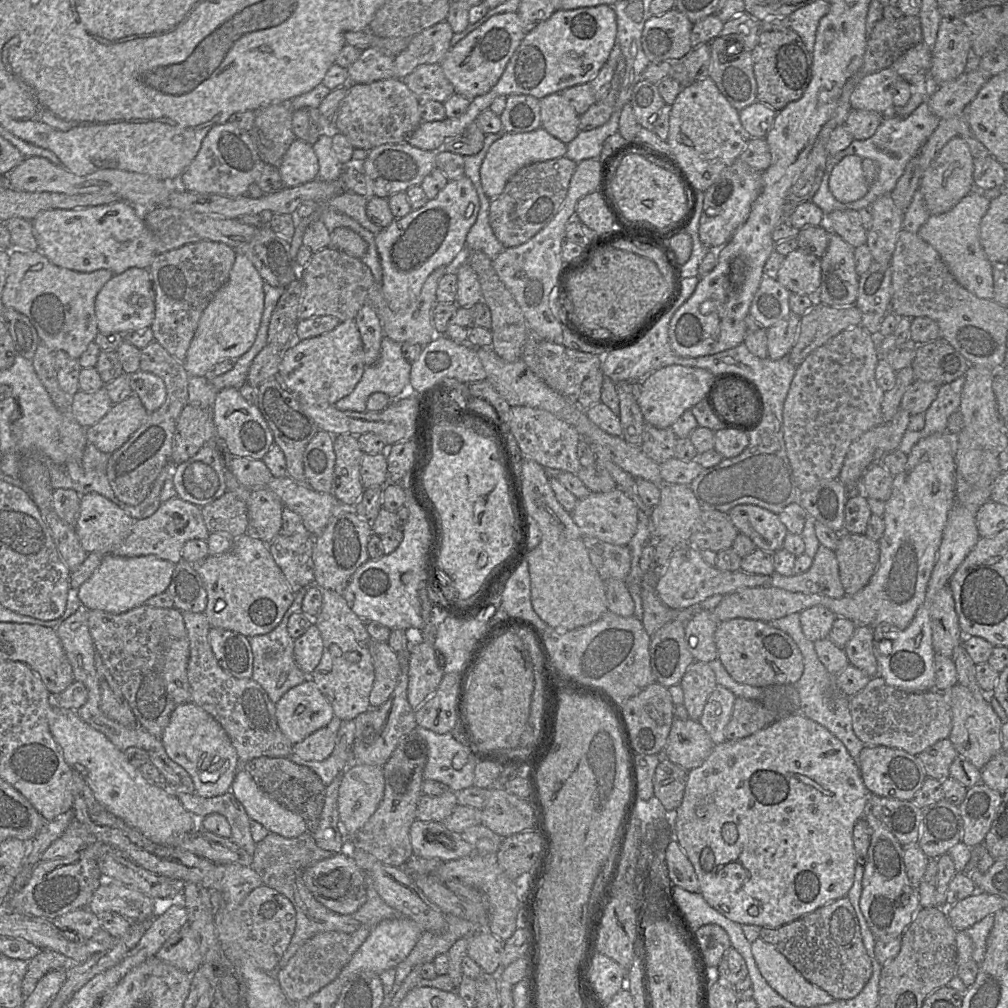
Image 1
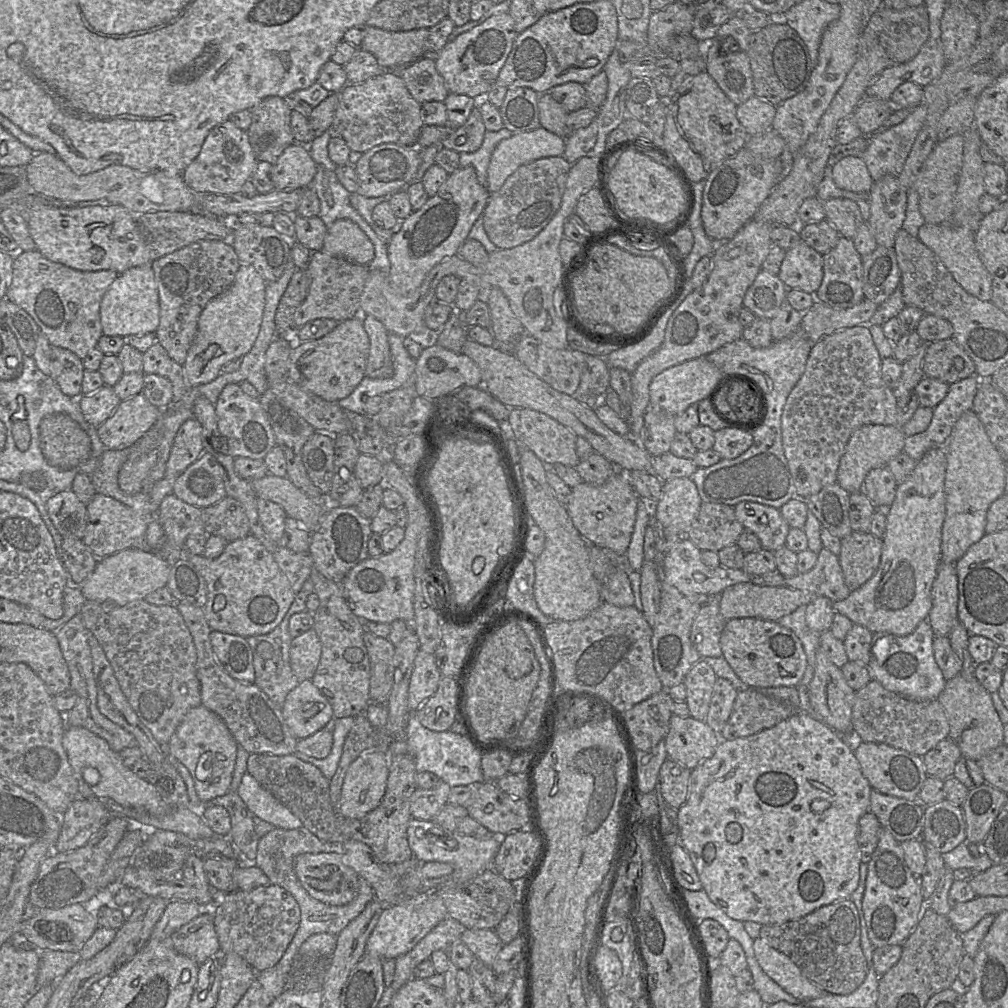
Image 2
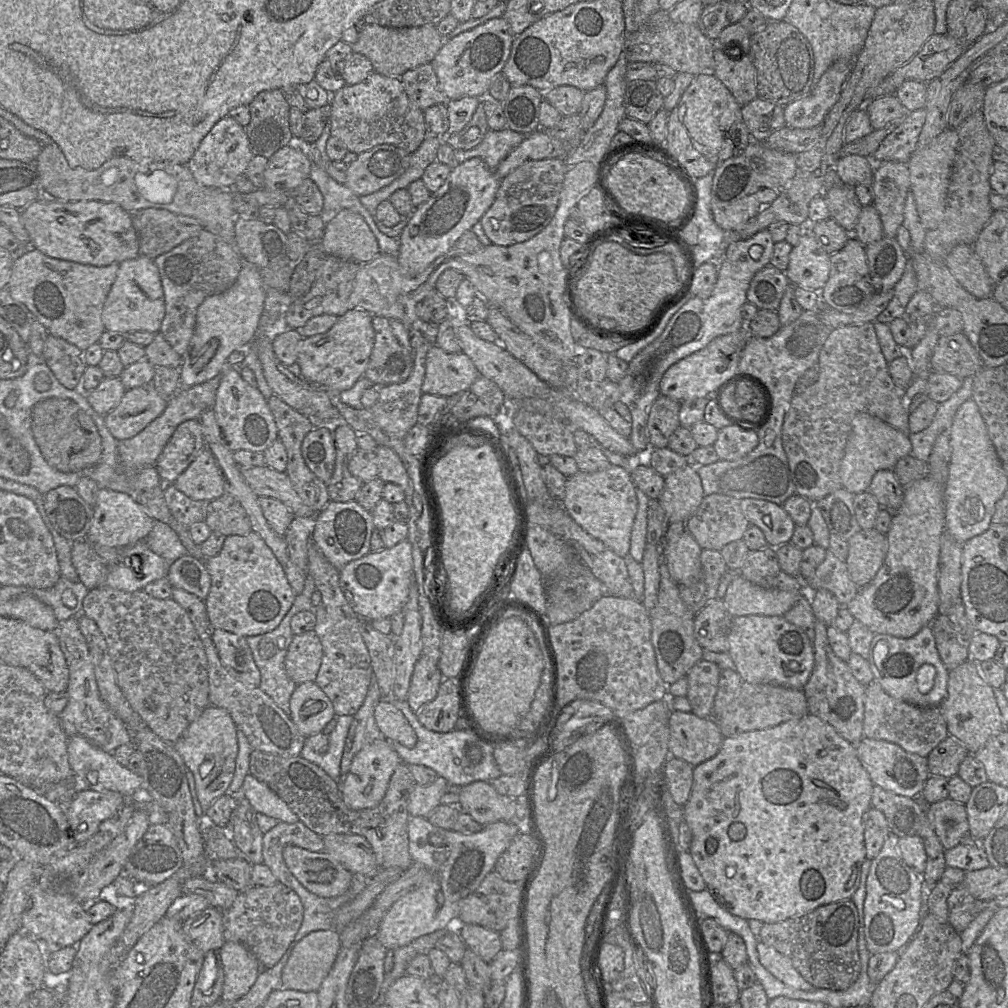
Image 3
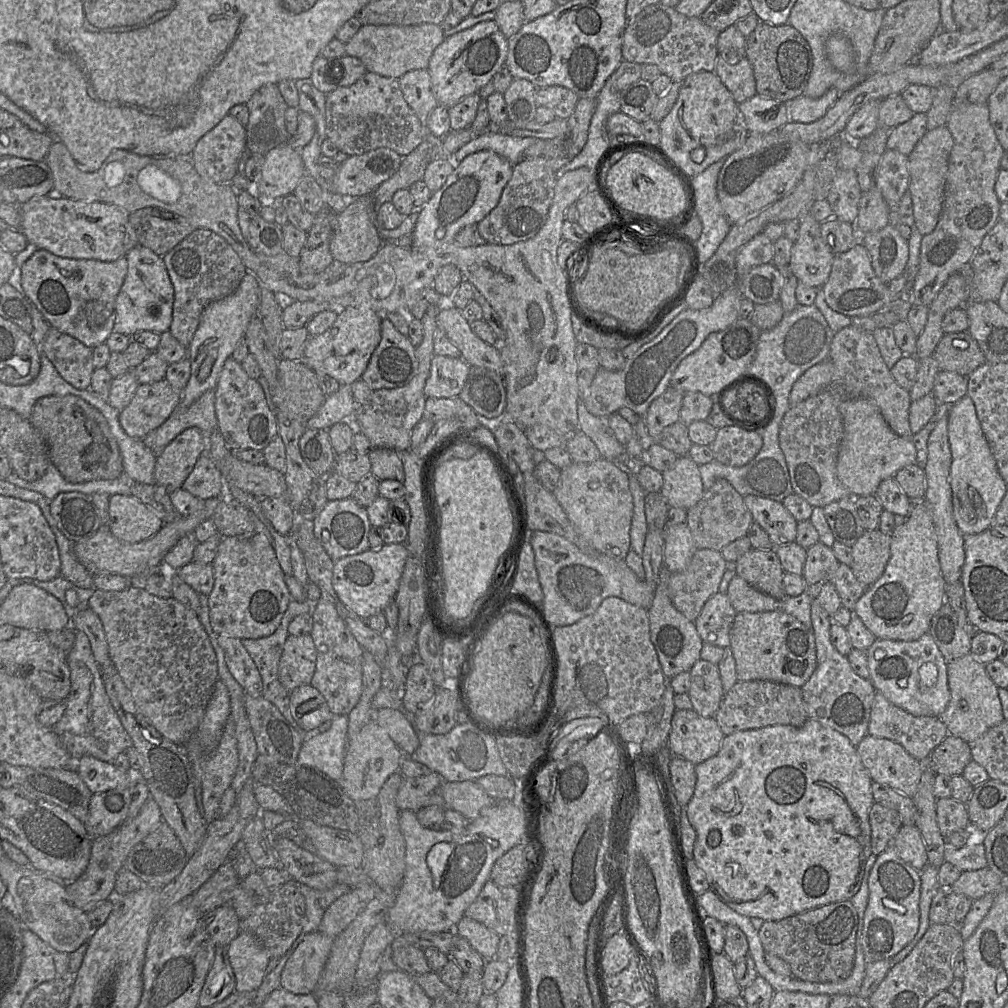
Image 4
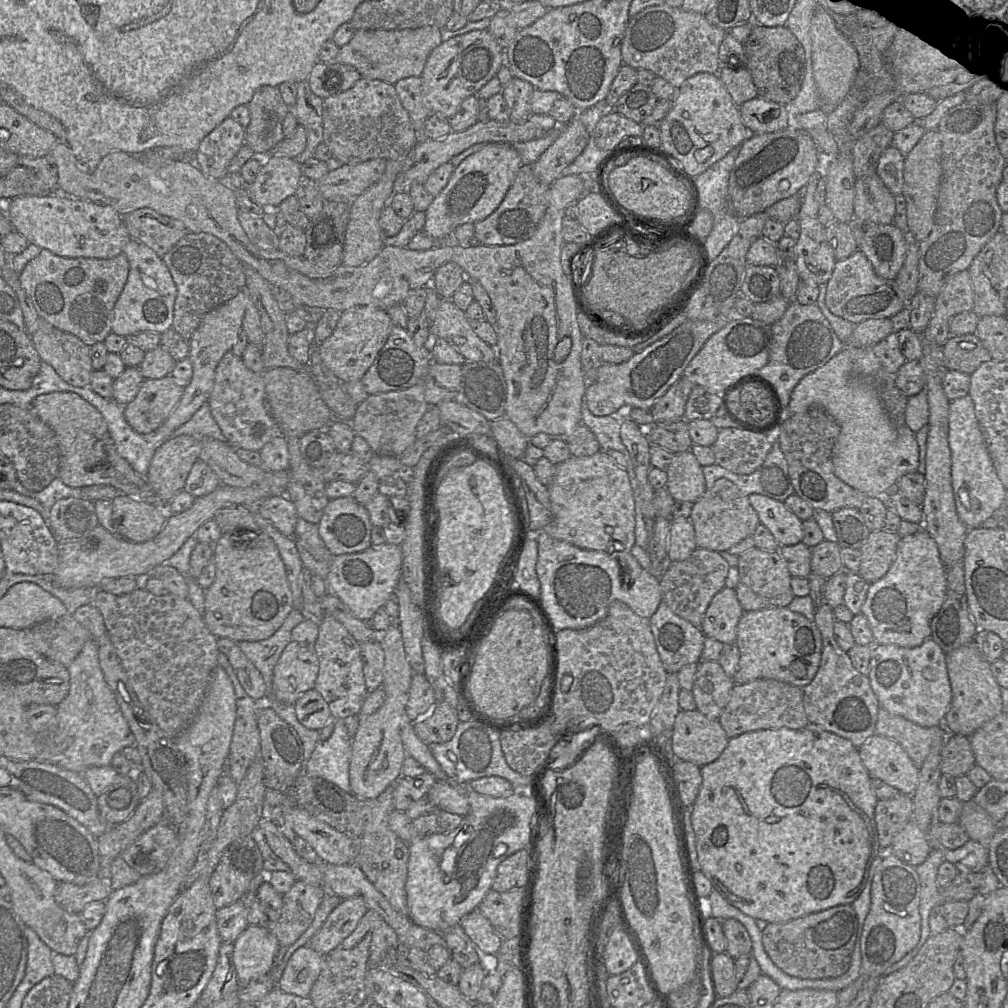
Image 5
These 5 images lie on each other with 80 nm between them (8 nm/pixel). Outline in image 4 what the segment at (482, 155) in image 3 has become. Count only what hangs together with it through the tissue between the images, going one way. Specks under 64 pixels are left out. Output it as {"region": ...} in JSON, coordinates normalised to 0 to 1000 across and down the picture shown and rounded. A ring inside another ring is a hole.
{"region":[[[482,129],[454,148],[446,157],[448,157],[448,164],[451,168],[464,154],[479,149],[486,149],[502,157],[508,164],[511,164],[520,157],[521,149],[533,139],[526,136],[509,136],[495,131],[495,129]]]}

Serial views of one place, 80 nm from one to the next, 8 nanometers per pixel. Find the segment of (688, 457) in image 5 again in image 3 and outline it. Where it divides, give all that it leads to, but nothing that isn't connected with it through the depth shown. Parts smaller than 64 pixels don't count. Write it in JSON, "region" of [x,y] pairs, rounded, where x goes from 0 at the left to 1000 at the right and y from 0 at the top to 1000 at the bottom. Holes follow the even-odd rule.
{"region":[[[684,459],[659,475],[659,484],[654,498],[662,511],[663,519],[681,518],[691,506],[698,493],[691,463]]]}

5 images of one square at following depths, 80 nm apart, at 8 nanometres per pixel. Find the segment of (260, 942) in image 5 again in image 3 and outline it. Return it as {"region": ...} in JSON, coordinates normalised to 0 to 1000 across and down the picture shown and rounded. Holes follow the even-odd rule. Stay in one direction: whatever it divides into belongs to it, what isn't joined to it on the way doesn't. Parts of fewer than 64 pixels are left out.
{"region":[[[224,934],[218,940],[222,975],[218,991],[232,995],[253,975],[260,958],[252,946],[237,935]]]}

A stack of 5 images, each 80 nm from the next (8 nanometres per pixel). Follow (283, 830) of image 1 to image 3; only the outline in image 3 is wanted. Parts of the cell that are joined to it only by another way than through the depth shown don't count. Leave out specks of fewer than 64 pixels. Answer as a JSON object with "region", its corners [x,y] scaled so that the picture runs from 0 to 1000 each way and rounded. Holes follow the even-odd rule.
{"region":[[[248,767],[242,772],[239,789],[246,794],[254,806],[271,811],[278,815],[294,816],[298,814],[295,809],[271,784]]]}

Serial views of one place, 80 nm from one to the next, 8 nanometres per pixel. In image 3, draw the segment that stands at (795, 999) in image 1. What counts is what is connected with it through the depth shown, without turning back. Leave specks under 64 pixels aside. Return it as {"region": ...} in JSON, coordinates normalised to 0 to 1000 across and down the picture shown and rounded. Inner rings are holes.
{"region":[[[753,933],[751,943],[755,956],[778,976],[794,982],[812,980],[800,973],[788,959],[786,953],[769,940]]]}

